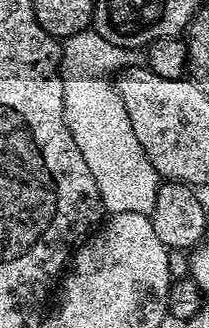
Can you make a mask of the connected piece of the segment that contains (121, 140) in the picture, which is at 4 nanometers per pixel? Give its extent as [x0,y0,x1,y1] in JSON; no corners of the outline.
[61,28,160,215]

